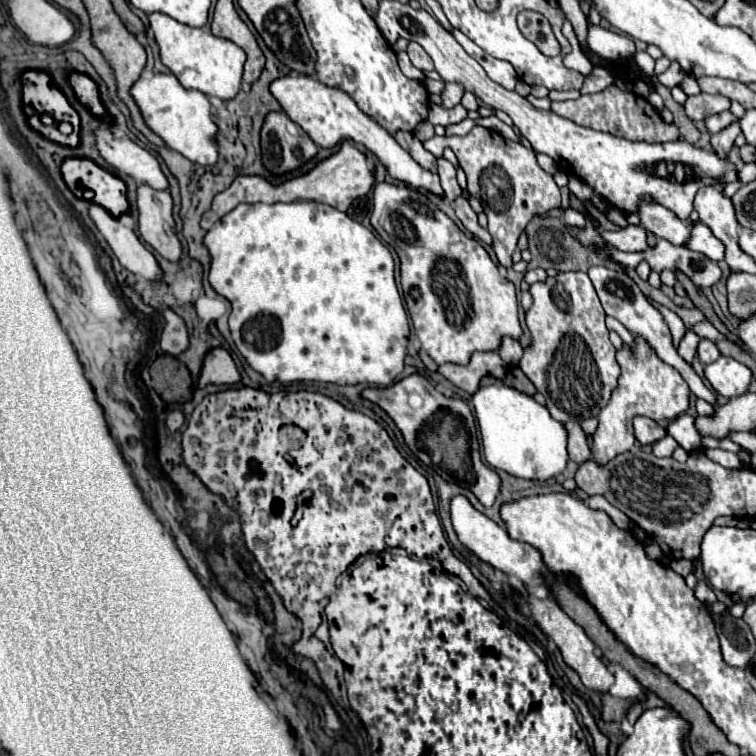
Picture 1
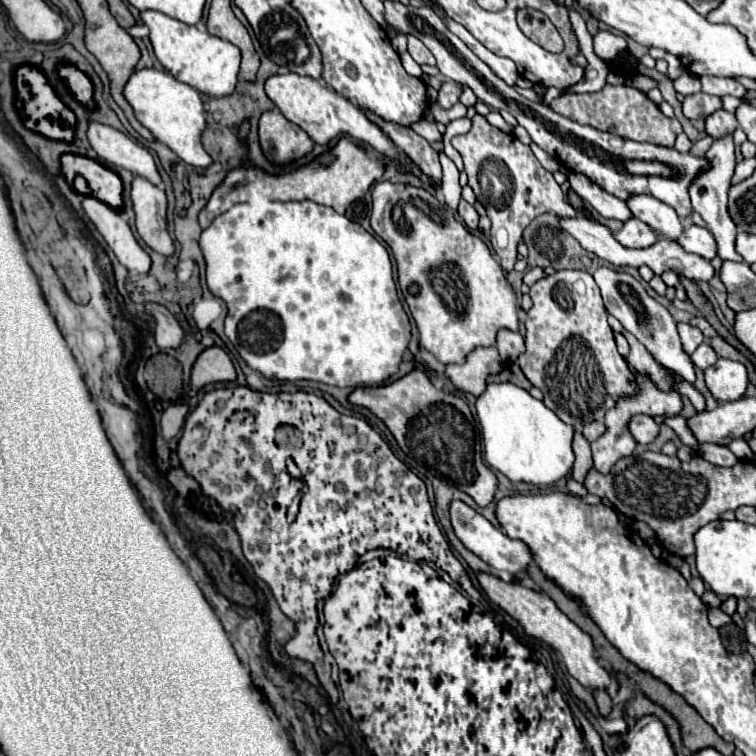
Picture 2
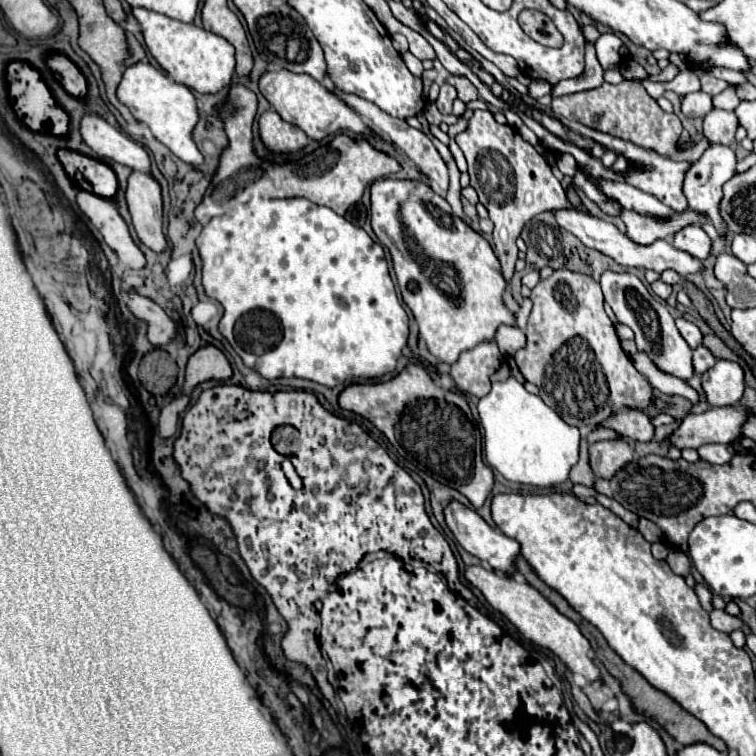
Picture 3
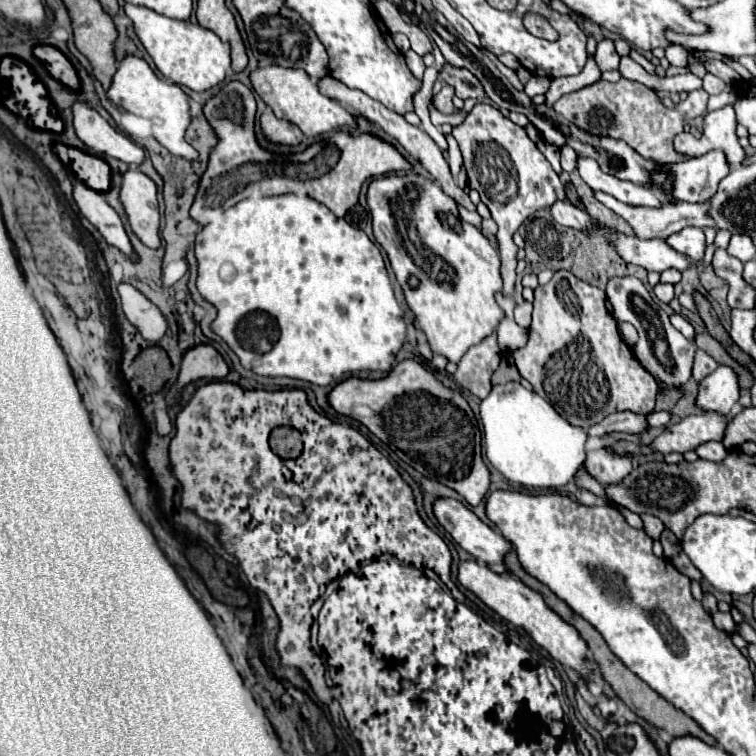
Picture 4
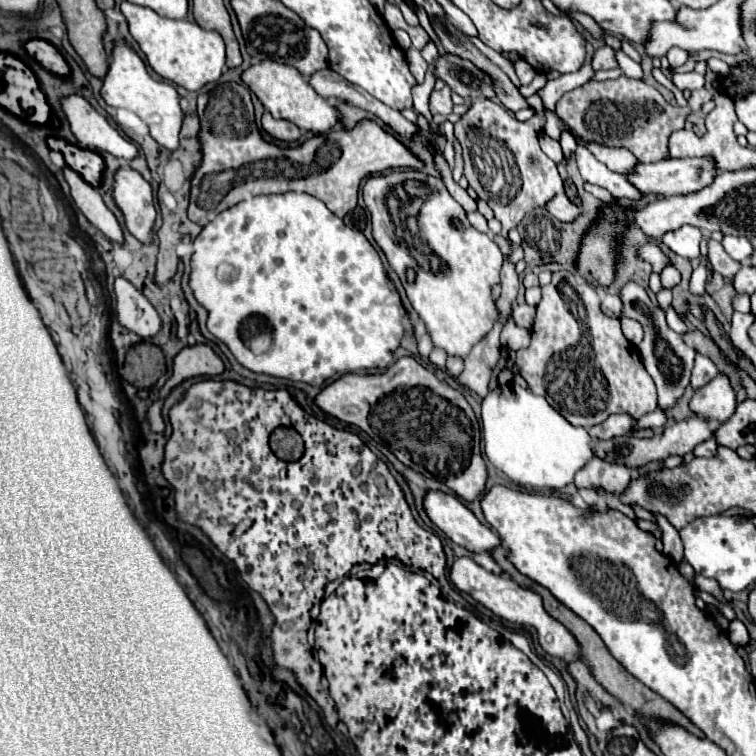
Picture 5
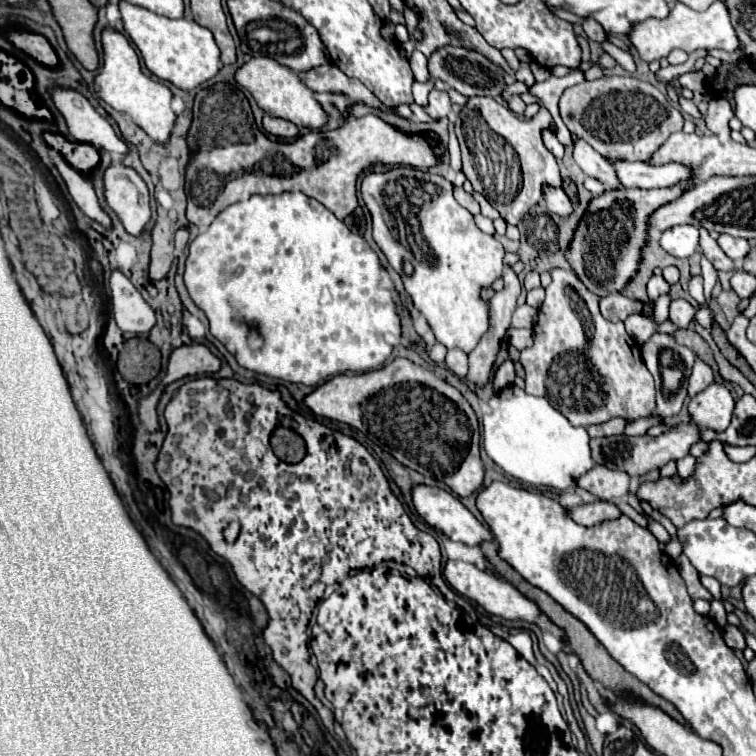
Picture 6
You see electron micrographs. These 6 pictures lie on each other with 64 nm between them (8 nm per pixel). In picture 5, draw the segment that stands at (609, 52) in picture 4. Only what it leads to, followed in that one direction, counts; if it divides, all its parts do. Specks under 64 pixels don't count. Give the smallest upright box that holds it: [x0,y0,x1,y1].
[592,44,618,70]

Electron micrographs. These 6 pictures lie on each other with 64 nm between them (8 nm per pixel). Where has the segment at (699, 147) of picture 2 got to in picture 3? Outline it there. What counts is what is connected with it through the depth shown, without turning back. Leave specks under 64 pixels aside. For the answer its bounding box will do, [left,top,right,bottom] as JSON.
[552,80,710,160]

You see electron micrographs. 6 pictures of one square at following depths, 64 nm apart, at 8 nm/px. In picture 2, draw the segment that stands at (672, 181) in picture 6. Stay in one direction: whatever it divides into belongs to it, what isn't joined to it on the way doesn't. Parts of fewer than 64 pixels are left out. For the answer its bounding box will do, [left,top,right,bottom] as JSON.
[690,132,742,262]

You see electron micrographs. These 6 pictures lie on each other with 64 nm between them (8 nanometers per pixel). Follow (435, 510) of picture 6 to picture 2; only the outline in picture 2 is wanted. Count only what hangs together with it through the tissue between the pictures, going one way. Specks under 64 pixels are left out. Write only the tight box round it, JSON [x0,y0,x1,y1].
[450,500,534,576]

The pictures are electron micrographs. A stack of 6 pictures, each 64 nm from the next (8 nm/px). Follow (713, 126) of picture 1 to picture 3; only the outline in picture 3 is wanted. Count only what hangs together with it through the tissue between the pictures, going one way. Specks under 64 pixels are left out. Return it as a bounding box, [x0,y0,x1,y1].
[704,108,738,144]

